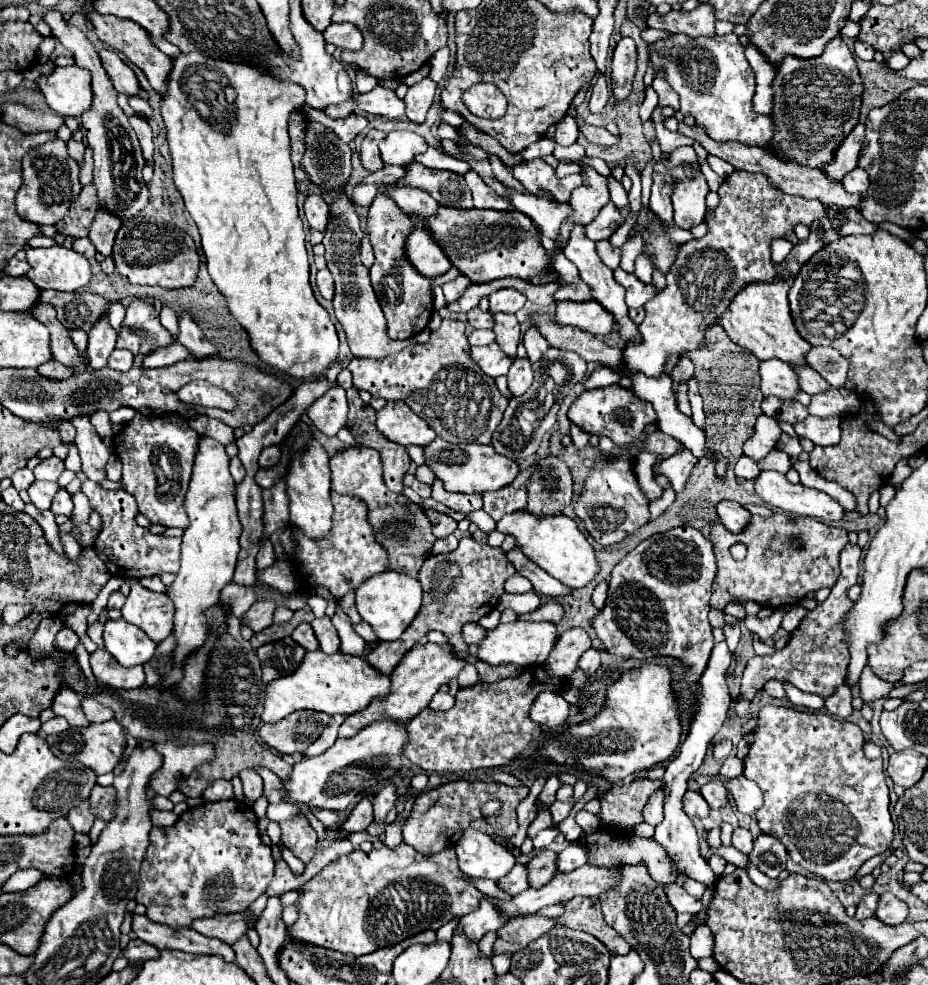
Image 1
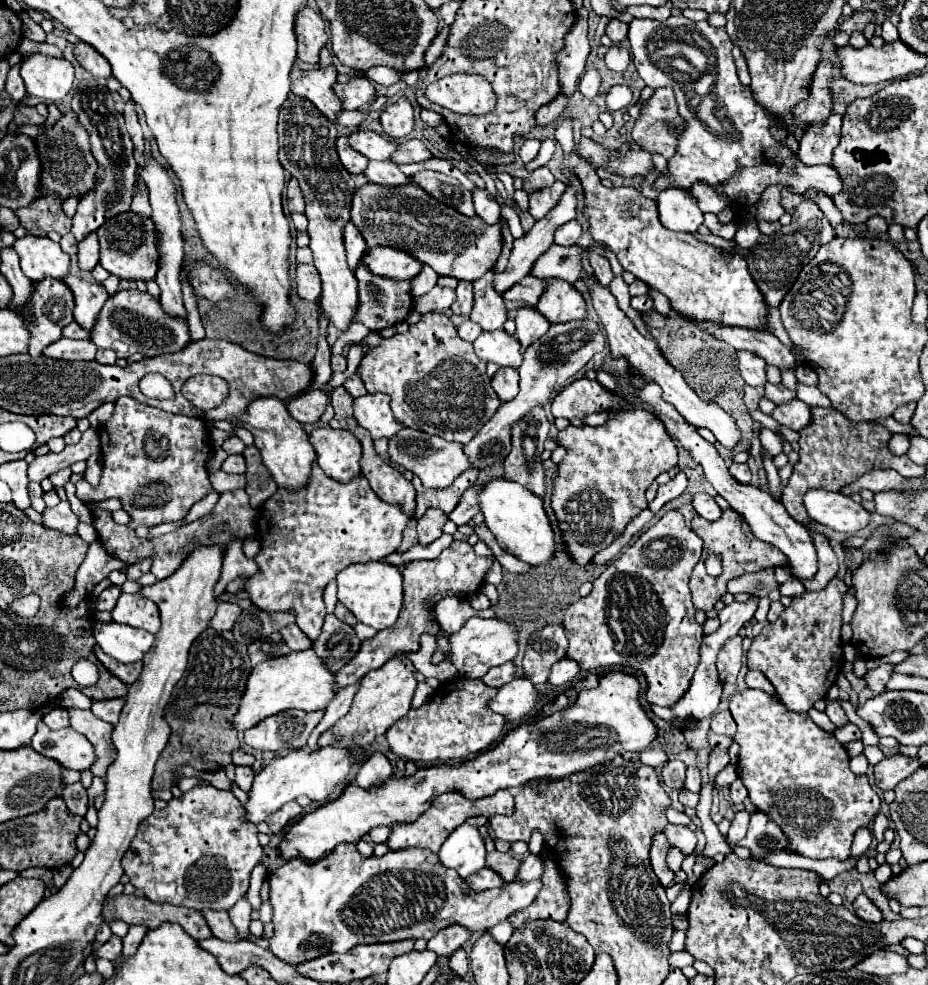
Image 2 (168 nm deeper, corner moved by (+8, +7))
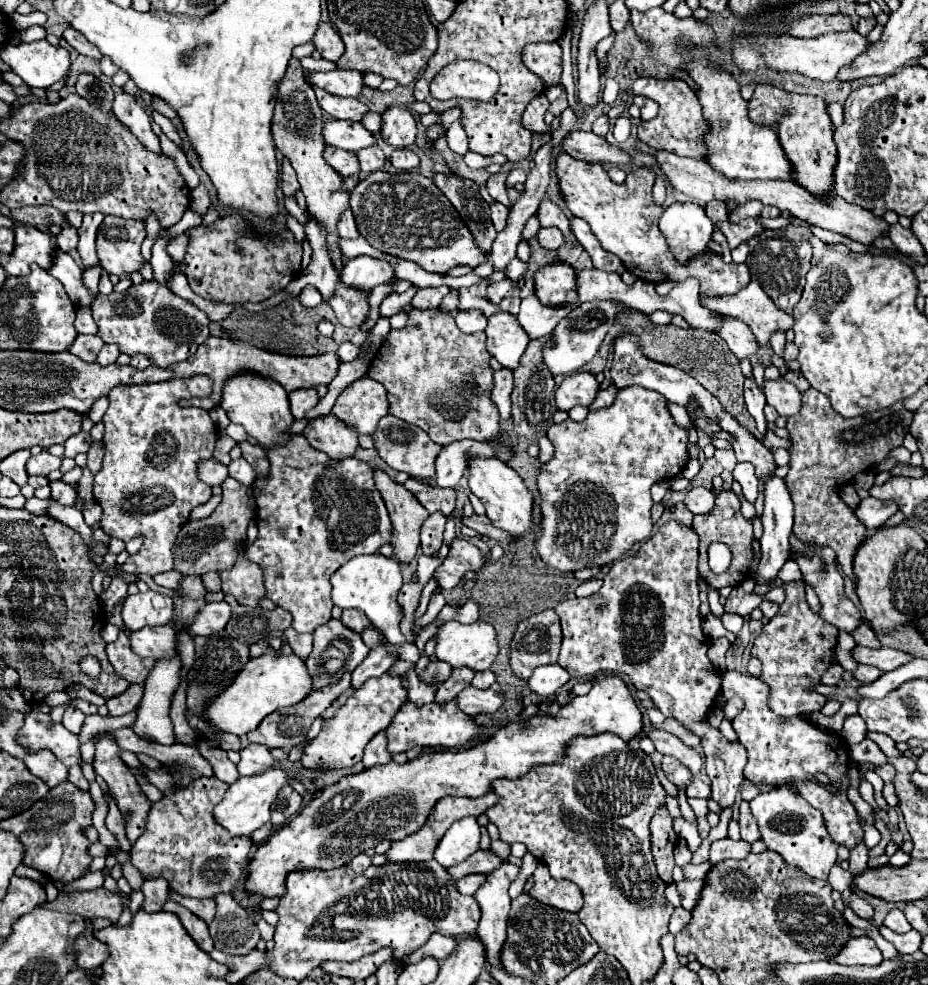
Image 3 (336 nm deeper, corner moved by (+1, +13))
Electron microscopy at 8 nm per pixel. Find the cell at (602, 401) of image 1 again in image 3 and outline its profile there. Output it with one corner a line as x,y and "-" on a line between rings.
578,372
562,380
556,388
558,410
570,410
574,406
590,406
600,392
600,384
592,374

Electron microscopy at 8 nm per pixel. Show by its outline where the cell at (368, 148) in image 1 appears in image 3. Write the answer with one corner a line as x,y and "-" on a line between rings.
326,148
324,150
324,158
326,162
336,170
340,172
342,176
352,176
352,174
360,174
360,168
358,168
358,158
354,152
346,152
346,150
340,150
340,148

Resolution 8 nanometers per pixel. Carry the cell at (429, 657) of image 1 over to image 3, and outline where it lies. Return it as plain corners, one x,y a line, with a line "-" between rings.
384,672
378,678
366,680
362,688
358,688
346,704
336,712
334,718
324,722
320,734
306,746
302,754
302,766
310,770
330,770
330,768
346,768
354,766
362,760
364,746
382,730
386,730
394,718
394,714
400,710
400,706
406,702
406,688
402,684
402,676

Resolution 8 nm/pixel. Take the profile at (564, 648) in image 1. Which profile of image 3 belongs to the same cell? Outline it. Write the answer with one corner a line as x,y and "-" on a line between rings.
544,610
526,618
510,644
510,666
520,678
530,678
534,668
554,664
562,644
560,620
554,610

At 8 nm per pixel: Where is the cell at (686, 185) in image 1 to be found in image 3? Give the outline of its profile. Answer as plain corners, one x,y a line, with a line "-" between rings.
674,202
664,210
660,230
668,238
676,260
686,262
708,248
714,224
702,206
692,202

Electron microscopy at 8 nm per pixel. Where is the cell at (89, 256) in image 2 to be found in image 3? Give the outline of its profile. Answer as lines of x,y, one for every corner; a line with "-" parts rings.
94,264
94,268
86,268
84,270
84,284
92,290
92,294
96,296
98,294
98,280
102,276
102,266
100,264

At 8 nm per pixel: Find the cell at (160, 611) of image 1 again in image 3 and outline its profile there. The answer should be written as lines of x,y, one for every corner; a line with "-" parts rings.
154,590
146,594
128,596
122,604
122,618
130,630
140,630
144,626
162,626
172,620
172,598
158,594

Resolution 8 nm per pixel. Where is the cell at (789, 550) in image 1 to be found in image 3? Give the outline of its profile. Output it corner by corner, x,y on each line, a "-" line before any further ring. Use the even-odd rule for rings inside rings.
732,490
720,492
716,496
716,506
712,508
712,512
708,512
704,516
702,514
694,516
694,530
700,536
700,562
698,562
698,574
700,574
700,578
706,584
710,584
712,588
716,588
716,590
722,588
722,586
738,586
744,580
744,576
748,576
748,572
750,572
750,568
754,564
754,550
752,550
754,532
752,532
752,522
742,516
738,496
-
712,542
724,542
732,550
732,564
730,564
730,568
724,574
714,574
708,568
708,554
706,554
706,550
708,550
708,546

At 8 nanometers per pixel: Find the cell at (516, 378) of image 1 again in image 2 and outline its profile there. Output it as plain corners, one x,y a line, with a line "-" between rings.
499,368
495,372
495,376
491,378
491,386
497,392
501,402
509,402
517,396
519,392
519,372
511,370
511,368

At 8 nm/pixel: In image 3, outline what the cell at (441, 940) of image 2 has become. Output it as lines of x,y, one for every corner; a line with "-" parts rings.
432,934
432,938
422,946
418,948
416,952
410,954
410,964
412,962
418,962
426,956
434,956
438,960
450,956
450,952
454,952
454,948
458,946
458,940
454,936
438,936
438,934

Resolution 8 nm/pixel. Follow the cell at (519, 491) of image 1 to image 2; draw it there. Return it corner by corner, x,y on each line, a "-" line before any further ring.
471,486
471,490
467,490
459,504
455,506
455,510
449,514
449,520
453,520
457,526
461,524
467,524
477,512
479,512
479,506
475,504
475,490
479,490
479,486

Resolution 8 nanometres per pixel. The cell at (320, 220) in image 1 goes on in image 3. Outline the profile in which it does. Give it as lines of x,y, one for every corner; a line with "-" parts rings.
282,160
282,174
280,174
282,178
282,192
286,194
286,196
296,196
296,192
300,190
300,184
298,184
298,178
296,178
296,172
294,172
294,168
292,168
292,164
290,164
290,160

